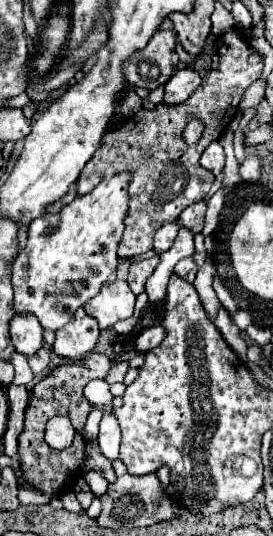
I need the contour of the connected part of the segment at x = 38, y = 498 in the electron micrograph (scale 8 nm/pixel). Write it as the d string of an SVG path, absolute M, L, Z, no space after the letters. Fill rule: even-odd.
M22 484L20 486L20 492L18 492L18 498L21 504L30 505L30 504L49 504L51 501L50 496L44 496L40 494L38 490L32 490L28 484Z

